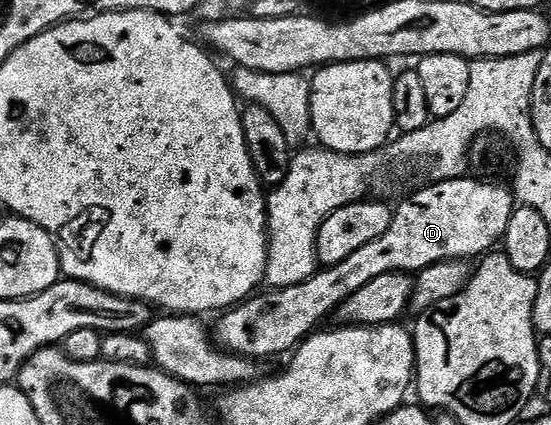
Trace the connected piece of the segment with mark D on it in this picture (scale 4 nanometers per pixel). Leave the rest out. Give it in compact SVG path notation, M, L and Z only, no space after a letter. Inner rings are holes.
M464 177L462 179L440 179L432 182L430 185L424 185L408 194L407 199L400 207L394 208L391 224L389 229L385 229L385 233L381 233L381 237L377 237L373 241L369 241L369 245L364 245L361 249L357 249L357 253L351 254L350 257L345 257L345 261L341 261L337 265L332 267L323 267L322 269L315 272L313 277L309 277L309 281L301 281L301 285L293 285L292 287L276 287L274 289L264 290L264 295L260 293L252 294L250 297L243 300L242 303L230 308L226 313L218 316L219 324L213 327L213 338L224 351L232 351L235 355L244 355L246 359L254 359L256 361L264 361L263 359L271 359L274 355L283 355L286 353L294 352L295 348L307 338L308 335L312 334L320 326L319 323L327 314L334 312L342 303L349 297L353 297L353 293L357 293L357 289L361 289L361 285L369 285L369 281L374 281L377 277L385 277L386 275L394 275L396 273L418 273L424 271L426 267L432 267L438 263L444 263L450 259L462 259L464 261L474 260L474 255L483 257L492 250L491 247L502 240L505 229L509 225L509 217L515 212L517 206L517 200L510 190L507 191L499 183L482 183L479 179L471 179L472 177Z

